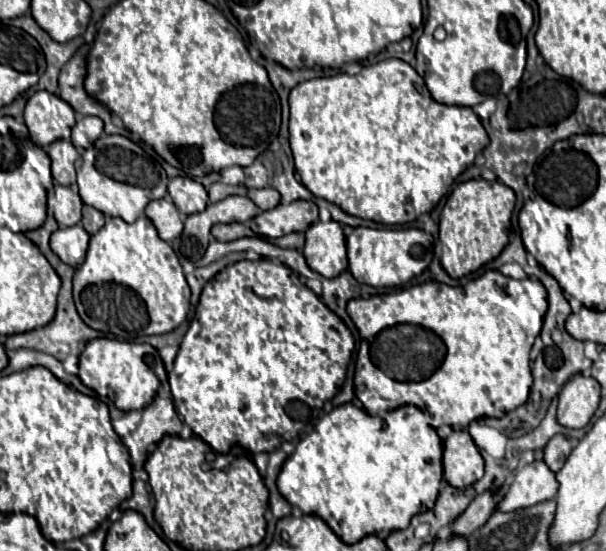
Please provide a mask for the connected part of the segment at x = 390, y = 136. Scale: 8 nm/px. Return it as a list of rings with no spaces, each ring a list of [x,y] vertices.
[[[385,59],[363,67],[357,75],[311,79],[295,85],[289,95],[289,141],[301,183],[345,213],[383,225],[405,225],[429,213],[451,183],[473,165],[475,155],[489,145],[489,137],[471,107],[441,105],[429,95],[421,75],[401,59]]]

